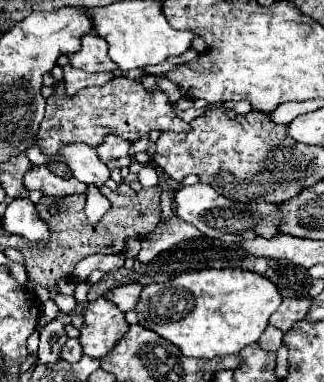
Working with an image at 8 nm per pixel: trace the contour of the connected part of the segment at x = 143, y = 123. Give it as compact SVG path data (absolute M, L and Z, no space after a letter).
M114 78L112 82L108 82L106 86L90 86L90 88L82 88L78 90L74 96L66 94L66 82L56 82L54 84L54 94L46 100L46 114L40 122L40 130L38 130L38 138L36 144L40 146L40 150L44 154L56 154L62 148L62 142L86 142L88 146L96 148L98 142L102 142L102 138L106 136L120 136L124 140L138 140L142 136L146 136L150 130L174 130L174 132L188 132L190 124L182 122L176 112L174 112L174 104L170 102L170 98L164 92L150 92L146 90L146 86L142 86L142 82L130 80L130 78Z

